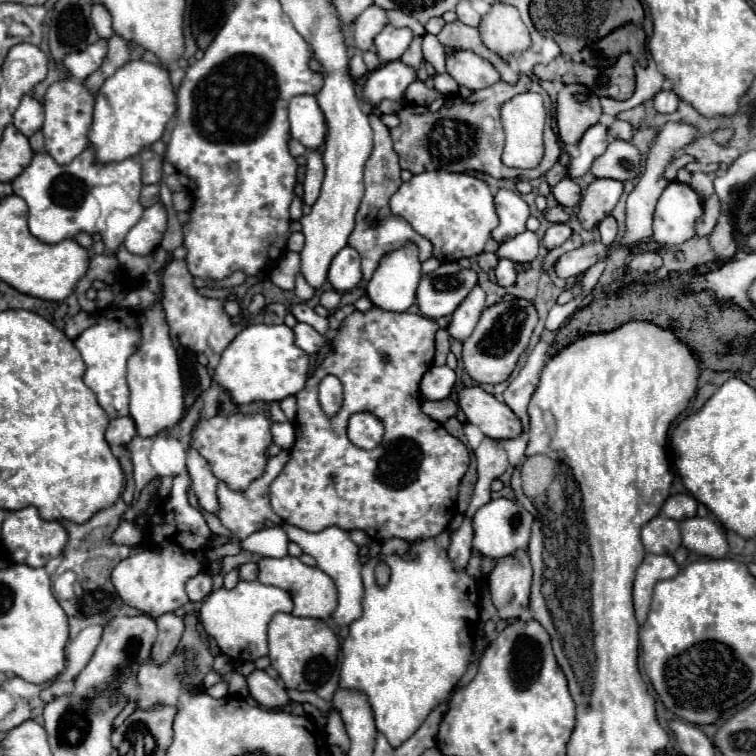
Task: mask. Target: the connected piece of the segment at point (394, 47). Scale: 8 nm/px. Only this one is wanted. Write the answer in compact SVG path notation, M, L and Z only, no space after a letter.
M386 25L374 39L376 51L380 55L380 59L384 63L396 61L402 57L402 53L408 49L408 45L412 43L414 33L408 27L392 27Z

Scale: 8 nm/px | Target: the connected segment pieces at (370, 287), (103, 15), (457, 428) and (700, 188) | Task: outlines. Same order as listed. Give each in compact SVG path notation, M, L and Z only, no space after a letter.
M406 241L400 249L394 249L386 253L372 279L366 285L366 295L372 299L376 307L382 307L386 311L408 311L416 301L416 287L422 277L422 261L418 259L418 245L412 241Z
M94 5L92 7L92 23L94 23L94 29L96 33L102 37L102 39L110 39L114 33L112 33L112 19L110 19L110 13L108 9L104 9L104 5Z
M448 419L448 421L444 423L444 429L446 429L450 435L454 435L454 437L458 437L460 441L466 443L466 435L464 435L464 431L462 431L462 423L460 423L458 419Z
M696 171L692 173L692 181L690 181L692 189L696 189L702 199L708 199L712 193L714 193L714 187L712 187L712 177L708 173L702 173L702 171Z

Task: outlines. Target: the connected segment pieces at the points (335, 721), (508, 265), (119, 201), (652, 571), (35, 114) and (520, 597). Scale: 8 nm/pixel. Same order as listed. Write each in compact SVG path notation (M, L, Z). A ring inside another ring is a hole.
M334 709L330 711L328 723L326 723L326 735L328 735L328 743L338 745L338 747L342 747L344 753L348 753L348 749L350 749L350 741L348 741L344 723L340 721L340 715L338 715Z
M500 259L496 267L496 283L502 287L510 287L516 283L516 269L510 259Z
M84 149L72 163L58 165L48 153L36 153L32 163L12 181L14 195L22 197L28 205L28 227L30 231L44 243L60 243L64 239L72 239L76 233L100 234L105 244L105 254L116 255L119 246L123 243L128 231L140 219L144 207L138 203L142 181L140 181L140 163L130 157L120 163L98 165L94 161L94 149Z
M648 553L644 561L640 563L634 579L634 609L636 609L636 619L642 625L646 621L650 603L652 603L652 593L654 585L658 581L664 581L668 577L674 577L680 571L672 555L652 555Z
M32 93L22 97L20 107L14 113L14 127L22 131L26 137L32 137L44 123L44 107Z
M518 549L516 553L498 559L488 577L488 585L500 619L518 619L528 609L530 583L532 565L528 551Z

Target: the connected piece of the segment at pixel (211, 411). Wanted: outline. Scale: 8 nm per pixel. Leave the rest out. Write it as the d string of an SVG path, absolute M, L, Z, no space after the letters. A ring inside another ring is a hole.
M172 259L166 267L164 267L164 277L162 277L162 287L164 287L164 297L162 297L162 307L166 311L166 319L170 325L170 338L174 346L184 345L190 347L196 353L204 353L208 357L208 375L212 379L212 385L208 387L208 391L202 393L202 409L200 409L200 419L210 419L218 413L218 403L220 403L220 395L222 395L222 387L214 381L214 369L220 361L222 351L232 343L232 339L248 325L248 321L234 325L230 321L230 317L226 315L226 311L222 309L222 303L218 299L212 297L204 297L198 293L198 289L194 287L194 277L190 275L186 261L180 259Z

